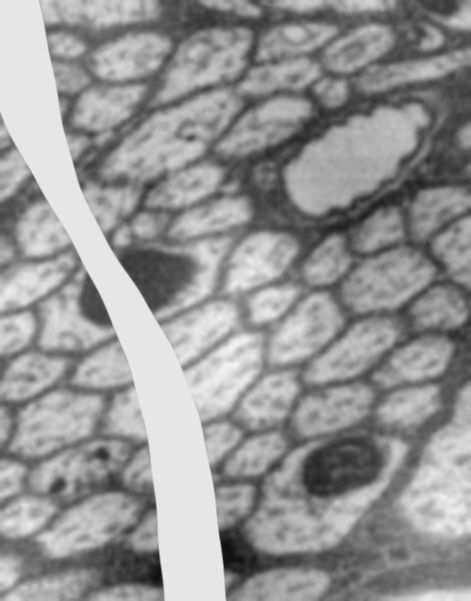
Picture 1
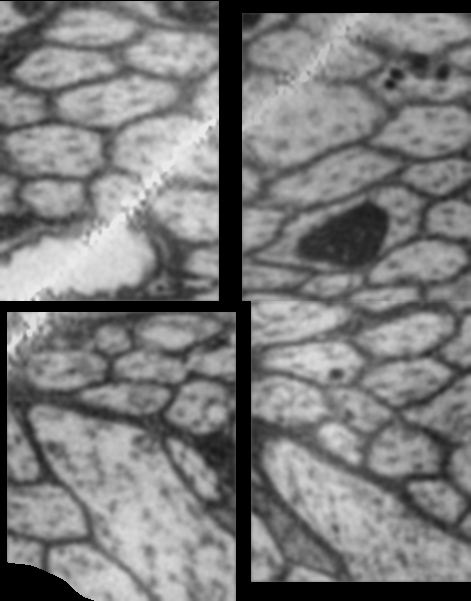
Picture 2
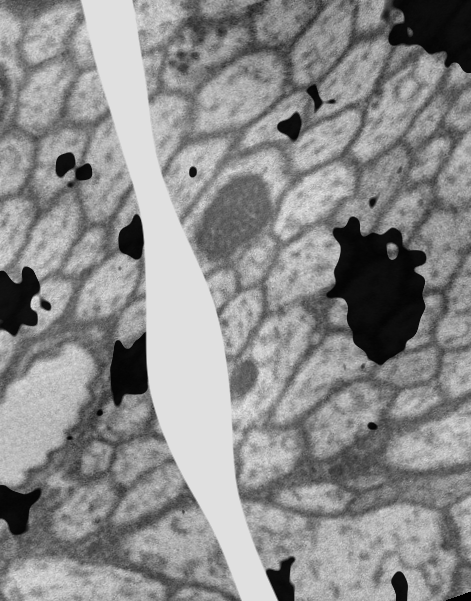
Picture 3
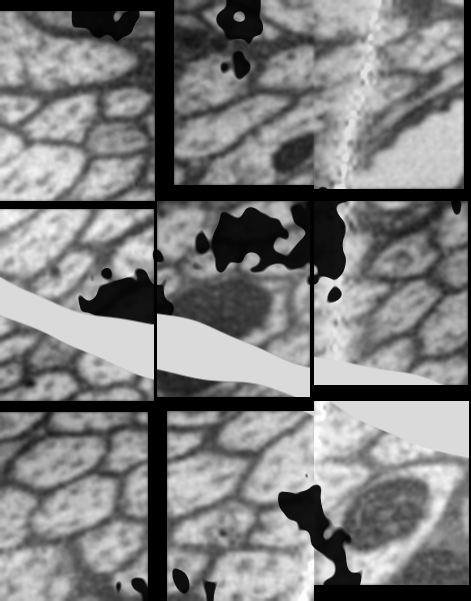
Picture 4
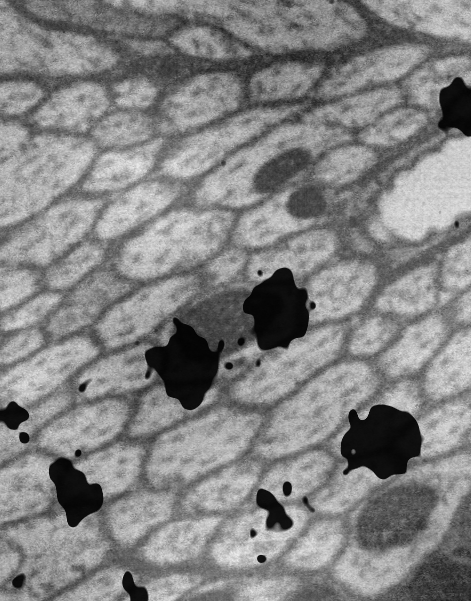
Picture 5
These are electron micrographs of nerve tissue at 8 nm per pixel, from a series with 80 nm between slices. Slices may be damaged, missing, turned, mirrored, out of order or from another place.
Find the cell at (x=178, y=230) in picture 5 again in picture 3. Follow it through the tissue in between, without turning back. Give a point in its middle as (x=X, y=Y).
(x=313, y=260)

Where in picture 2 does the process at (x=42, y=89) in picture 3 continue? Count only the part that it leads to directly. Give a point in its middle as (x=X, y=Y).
(x=286, y=48)

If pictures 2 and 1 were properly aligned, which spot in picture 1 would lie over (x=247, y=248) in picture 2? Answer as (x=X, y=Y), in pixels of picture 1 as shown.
(x=249, y=240)

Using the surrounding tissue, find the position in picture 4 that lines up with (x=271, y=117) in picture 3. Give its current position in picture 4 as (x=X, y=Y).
(x=130, y=460)

